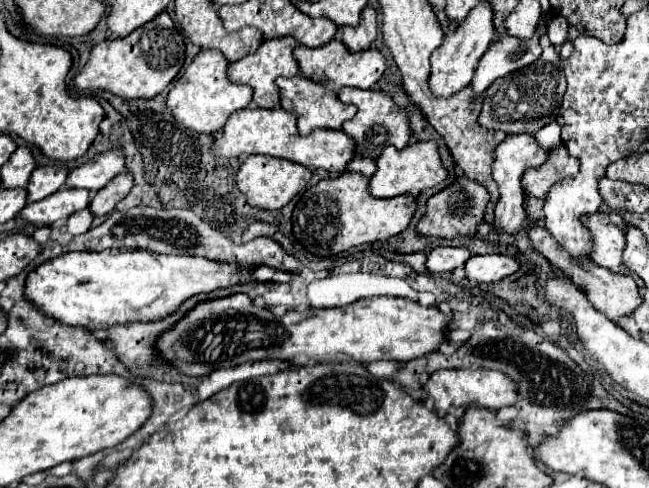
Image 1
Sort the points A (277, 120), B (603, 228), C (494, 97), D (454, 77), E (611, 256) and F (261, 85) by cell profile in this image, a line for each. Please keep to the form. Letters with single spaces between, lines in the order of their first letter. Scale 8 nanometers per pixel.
A
B E
C
D
F

